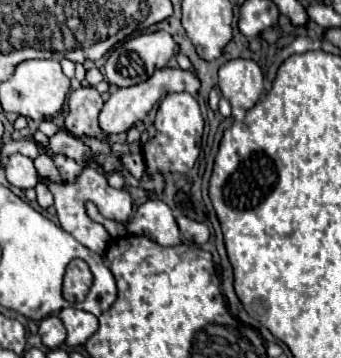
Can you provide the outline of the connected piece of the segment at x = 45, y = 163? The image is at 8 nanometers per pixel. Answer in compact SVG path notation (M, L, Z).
M41 155L39 159L35 159L35 167L37 167L37 171L39 171L41 177L47 177L53 183L61 183L63 181L61 175L59 175L59 171L57 171L57 167L53 165L53 161L47 155Z

